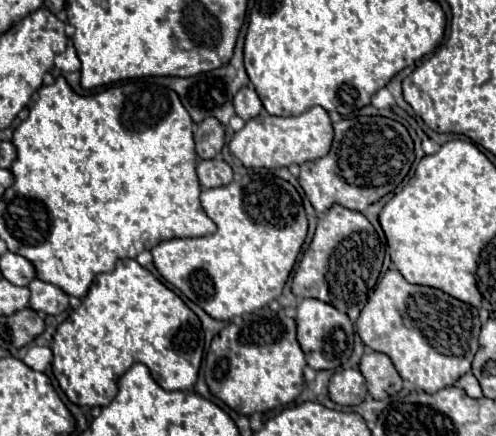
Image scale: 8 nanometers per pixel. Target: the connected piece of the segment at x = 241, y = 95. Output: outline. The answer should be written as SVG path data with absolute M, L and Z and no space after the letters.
M248 85L248 87L242 87L242 89L236 93L236 97L234 97L234 109L236 109L236 115L238 115L240 119L250 121L250 119L258 117L264 107L262 107L262 103L260 103L254 87Z

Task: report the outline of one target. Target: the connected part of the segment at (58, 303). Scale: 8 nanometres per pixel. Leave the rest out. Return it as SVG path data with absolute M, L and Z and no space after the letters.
M34 279L30 285L30 309L44 315L60 315L68 309L68 295L52 285L44 283L40 279Z

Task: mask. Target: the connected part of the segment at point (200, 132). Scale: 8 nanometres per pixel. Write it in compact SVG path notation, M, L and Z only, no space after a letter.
M208 117L194 125L194 143L200 159L212 159L224 147L224 127L216 117Z

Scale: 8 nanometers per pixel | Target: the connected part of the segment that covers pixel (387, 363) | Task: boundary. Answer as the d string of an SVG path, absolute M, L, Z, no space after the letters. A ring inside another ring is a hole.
M368 351L366 355L362 355L360 373L364 375L366 385L368 385L368 393L374 399L392 397L402 389L402 379L396 373L390 357L384 353Z

